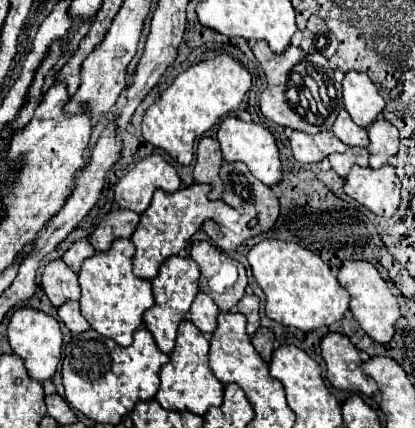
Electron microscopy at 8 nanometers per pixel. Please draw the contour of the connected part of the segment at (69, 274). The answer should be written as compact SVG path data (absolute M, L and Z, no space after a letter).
M54 259L46 265L42 273L42 287L54 307L60 307L66 301L76 301L80 297L78 275L62 259Z

